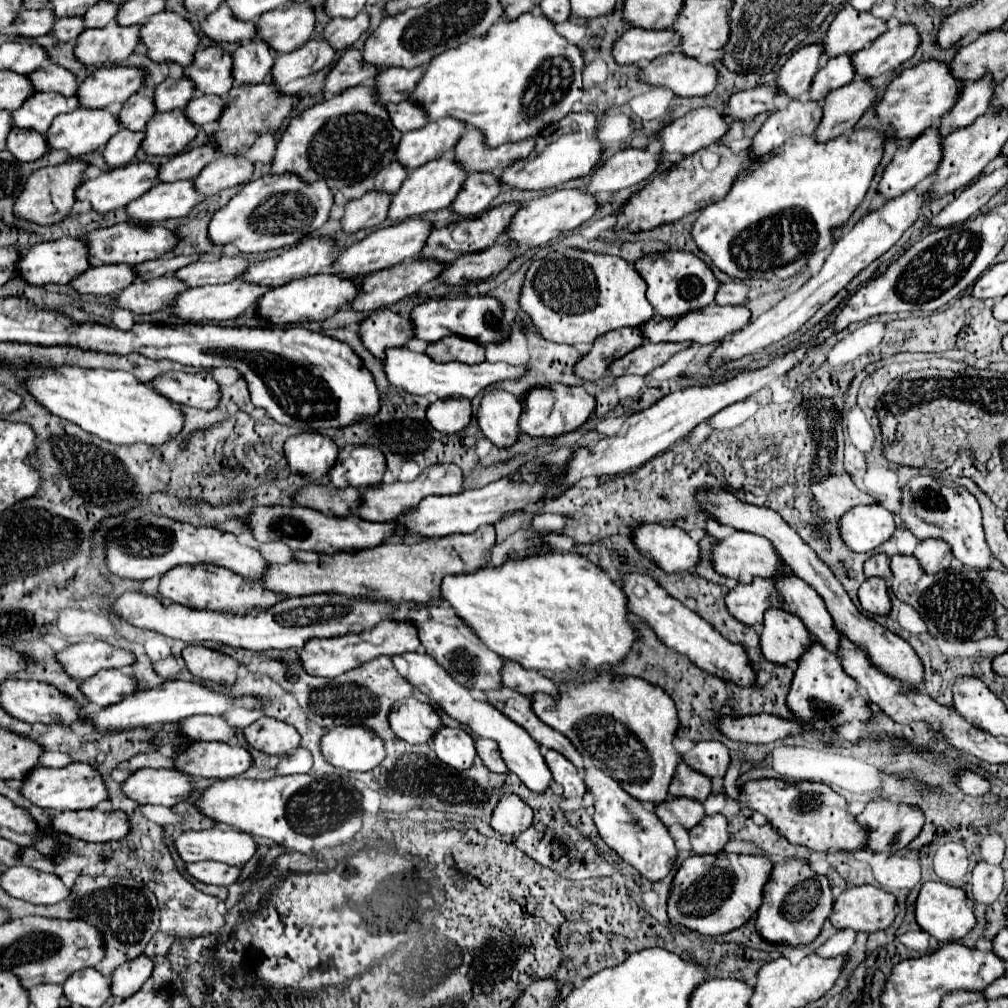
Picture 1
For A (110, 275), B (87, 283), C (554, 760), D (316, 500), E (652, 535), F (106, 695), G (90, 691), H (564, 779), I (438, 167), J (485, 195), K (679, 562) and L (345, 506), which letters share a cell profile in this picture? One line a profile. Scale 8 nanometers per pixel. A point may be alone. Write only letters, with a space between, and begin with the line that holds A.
A B
C H
D L
E K
F G
I
J

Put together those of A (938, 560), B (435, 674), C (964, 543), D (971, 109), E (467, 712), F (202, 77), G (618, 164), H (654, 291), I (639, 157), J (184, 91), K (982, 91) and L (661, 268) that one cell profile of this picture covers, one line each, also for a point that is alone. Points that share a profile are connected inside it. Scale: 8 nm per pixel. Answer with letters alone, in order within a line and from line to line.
A
B E
C
D K
F
G I
H L
J

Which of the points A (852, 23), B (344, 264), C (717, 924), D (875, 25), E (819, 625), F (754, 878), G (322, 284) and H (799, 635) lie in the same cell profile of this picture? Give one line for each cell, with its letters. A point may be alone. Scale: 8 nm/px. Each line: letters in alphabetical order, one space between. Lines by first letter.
A D
B
C F
E
G
H

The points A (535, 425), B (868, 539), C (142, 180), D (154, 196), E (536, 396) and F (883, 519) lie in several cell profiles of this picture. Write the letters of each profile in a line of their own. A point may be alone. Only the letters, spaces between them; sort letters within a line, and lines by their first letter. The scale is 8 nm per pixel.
A E
B F
C
D

